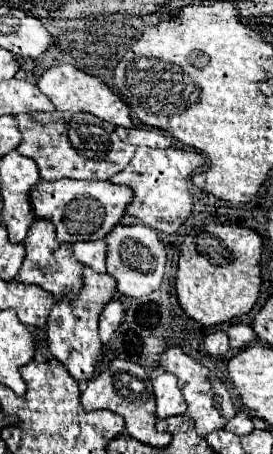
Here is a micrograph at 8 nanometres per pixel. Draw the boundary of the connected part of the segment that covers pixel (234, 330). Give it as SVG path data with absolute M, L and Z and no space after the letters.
M230 325L228 327L228 337L230 337L230 347L232 349L242 349L256 339L256 333L248 325Z

